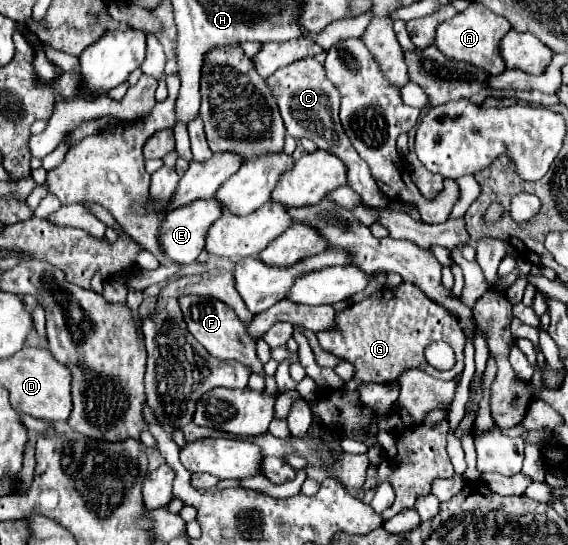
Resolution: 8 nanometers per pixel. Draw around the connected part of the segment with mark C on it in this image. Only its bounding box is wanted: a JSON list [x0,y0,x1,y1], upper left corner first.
[266,56,388,208]

